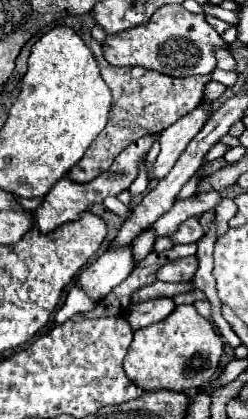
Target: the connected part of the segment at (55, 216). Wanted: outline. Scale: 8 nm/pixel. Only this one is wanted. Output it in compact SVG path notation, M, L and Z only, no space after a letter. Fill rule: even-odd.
M144 136L144 138L136 140L132 146L128 146L126 150L122 150L122 154L114 160L114 164L110 166L110 170L108 170L106 174L100 174L98 178L94 178L94 180L88 182L88 184L76 184L76 182L72 182L72 180L68 180L68 178L62 178L60 182L56 182L56 188L52 188L52 190L46 194L42 206L40 206L38 210L34 210L34 214L32 214L32 216L34 216L34 226L38 226L38 230L40 230L42 234L52 232L54 228L58 228L58 226L62 226L62 224L66 224L66 222L78 220L80 214L82 214L88 206L92 206L92 204L96 204L96 202L102 202L102 200L108 198L108 196L118 196L122 190L128 190L128 186L130 186L130 184L136 180L136 176L138 176L136 164L138 164L138 160L150 150L154 138L156 138L156 136Z

